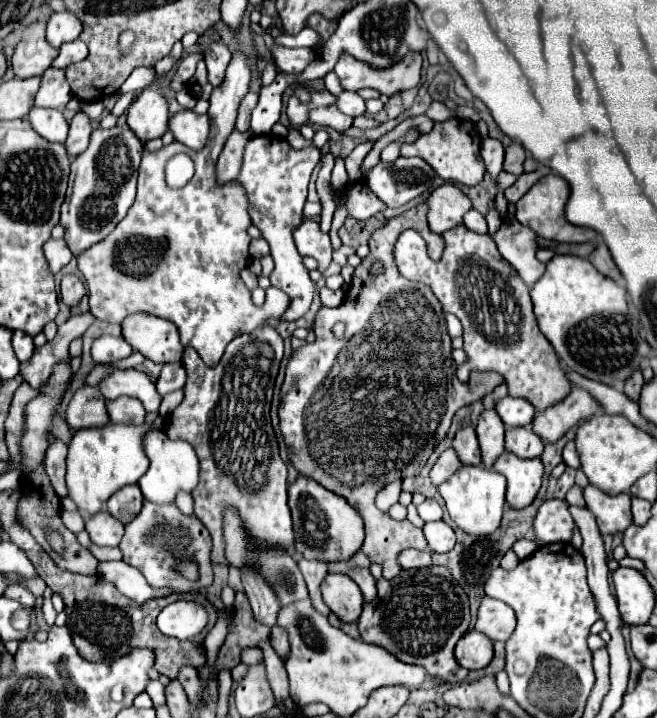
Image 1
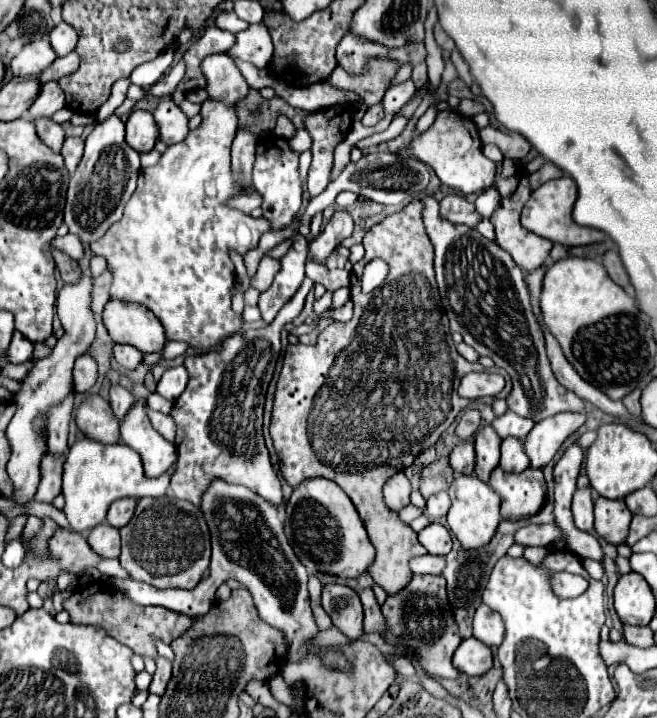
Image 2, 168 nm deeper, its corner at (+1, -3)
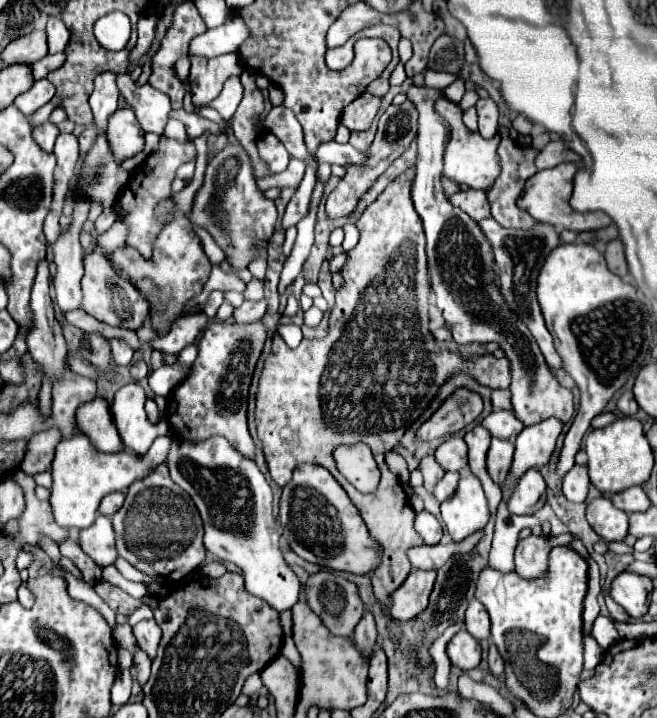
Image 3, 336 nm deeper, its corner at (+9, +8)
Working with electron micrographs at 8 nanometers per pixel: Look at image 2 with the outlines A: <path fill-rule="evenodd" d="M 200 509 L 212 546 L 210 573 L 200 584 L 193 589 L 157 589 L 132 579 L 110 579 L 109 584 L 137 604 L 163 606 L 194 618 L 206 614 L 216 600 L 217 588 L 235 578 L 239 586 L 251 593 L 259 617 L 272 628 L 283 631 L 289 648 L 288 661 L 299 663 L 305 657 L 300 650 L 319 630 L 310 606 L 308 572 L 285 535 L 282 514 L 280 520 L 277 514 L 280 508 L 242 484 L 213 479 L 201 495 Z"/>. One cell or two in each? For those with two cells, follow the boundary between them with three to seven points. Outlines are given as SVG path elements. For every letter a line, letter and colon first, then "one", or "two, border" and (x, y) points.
A: one

